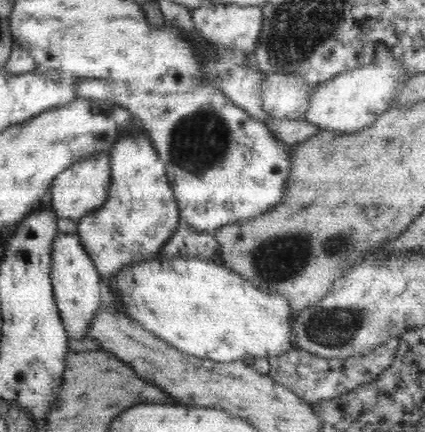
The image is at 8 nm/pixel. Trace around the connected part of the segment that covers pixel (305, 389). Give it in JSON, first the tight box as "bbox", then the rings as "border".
{"bbox":[269,345,396,404],"border":[[[394,345],[374,348],[366,355],[356,355],[345,359],[324,358],[314,353],[308,353],[304,349],[293,348],[286,354],[270,356],[269,375],[278,383],[284,385],[290,391],[294,391],[298,397],[306,403],[315,404],[324,399],[331,399],[359,387],[361,384],[370,384],[394,359],[396,349]]]}

